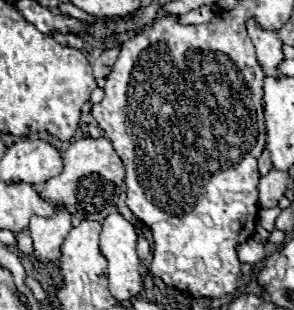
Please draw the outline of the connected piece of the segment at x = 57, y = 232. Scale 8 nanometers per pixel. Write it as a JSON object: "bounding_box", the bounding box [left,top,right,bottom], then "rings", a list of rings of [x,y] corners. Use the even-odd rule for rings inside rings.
{"bounding_box":[30,210,70,262],"rings":[[[58,210],[52,218],[32,216],[30,220],[30,236],[34,244],[32,256],[38,262],[54,262],[60,256],[60,246],[70,232],[70,214],[66,210]]]}

